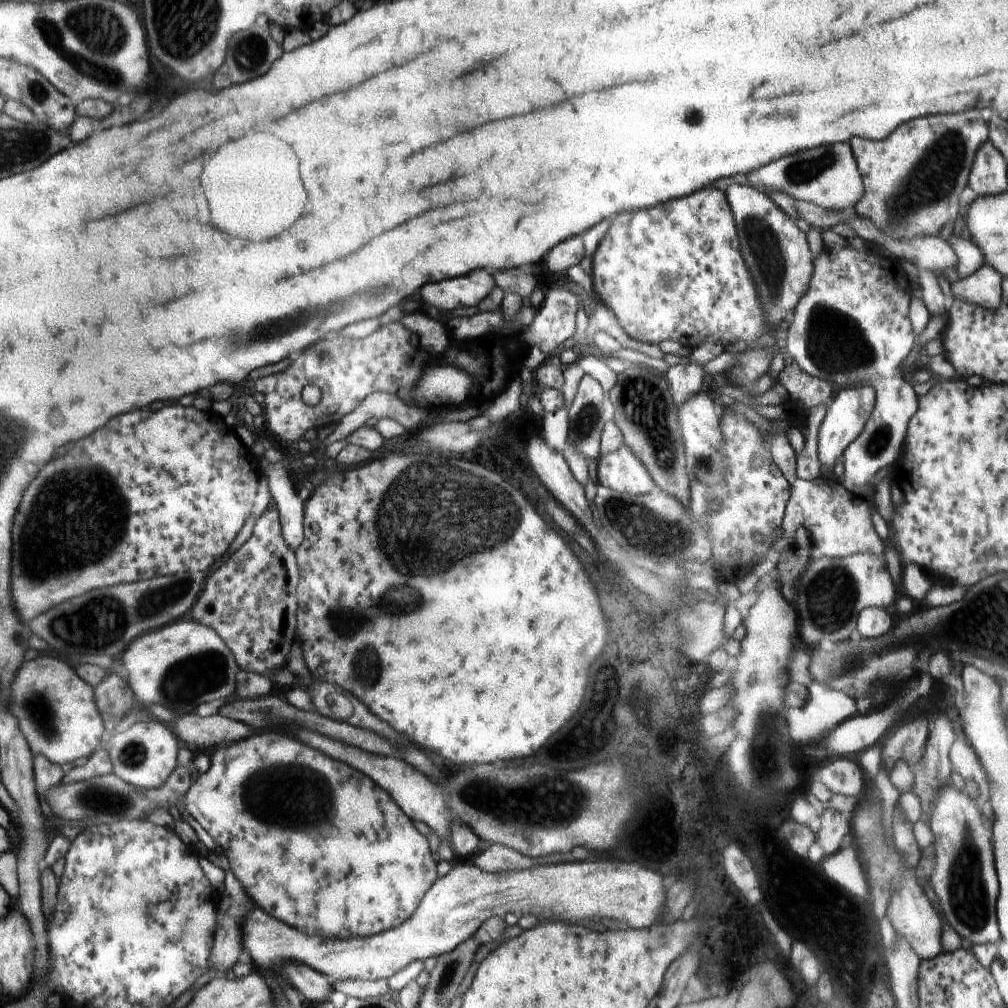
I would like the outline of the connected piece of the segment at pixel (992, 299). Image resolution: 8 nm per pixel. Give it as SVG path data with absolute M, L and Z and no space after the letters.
M983 264L968 278L951 283L952 300L960 298L978 304L986 310L998 310L1003 303L1002 280L1003 276L1000 276L994 268Z

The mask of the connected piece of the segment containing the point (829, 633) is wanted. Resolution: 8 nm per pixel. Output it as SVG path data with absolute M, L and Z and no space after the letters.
M855 554L846 556L846 558L830 558L829 556L820 557L820 560L812 560L808 564L808 568L800 574L800 580L796 584L796 610L800 612L800 638L810 644L824 644L824 640L820 640L822 636L830 642L826 642L826 646L834 644L834 642L843 642L848 639L852 630L858 627L859 615L862 614L868 606L876 606L876 608L890 608L896 600L896 590L892 584L892 578L886 574L886 562L884 558L872 556L872 554Z

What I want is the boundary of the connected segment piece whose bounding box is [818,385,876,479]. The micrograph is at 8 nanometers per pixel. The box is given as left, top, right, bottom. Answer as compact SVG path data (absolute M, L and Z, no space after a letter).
M870 385L843 388L827 406L827 412L818 433L818 460L820 478L834 478L834 464L838 456L847 450L852 442L862 434L864 426L875 408L875 388Z

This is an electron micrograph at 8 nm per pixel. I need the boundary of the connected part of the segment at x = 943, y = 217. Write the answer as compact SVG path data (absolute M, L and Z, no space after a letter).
M968 110L962 114L936 114L910 120L904 124L904 128L900 128L900 132L896 132L896 136L890 136L888 140L850 140L864 186L864 196L856 203L855 211L868 218L878 230L882 230L882 234L896 240L916 236L938 237L942 226L948 222L954 225L960 214L958 196L968 184L974 154L986 143L986 138L988 128L980 118L980 110Z

